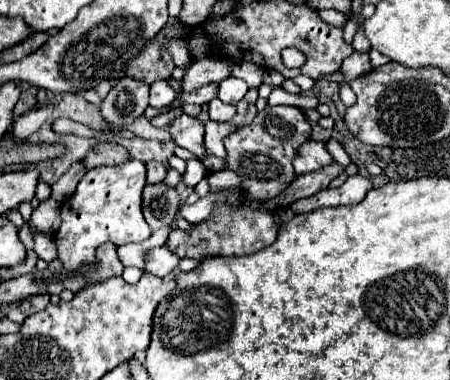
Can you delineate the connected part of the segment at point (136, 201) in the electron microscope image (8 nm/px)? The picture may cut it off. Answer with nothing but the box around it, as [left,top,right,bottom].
[54,160,152,272]

